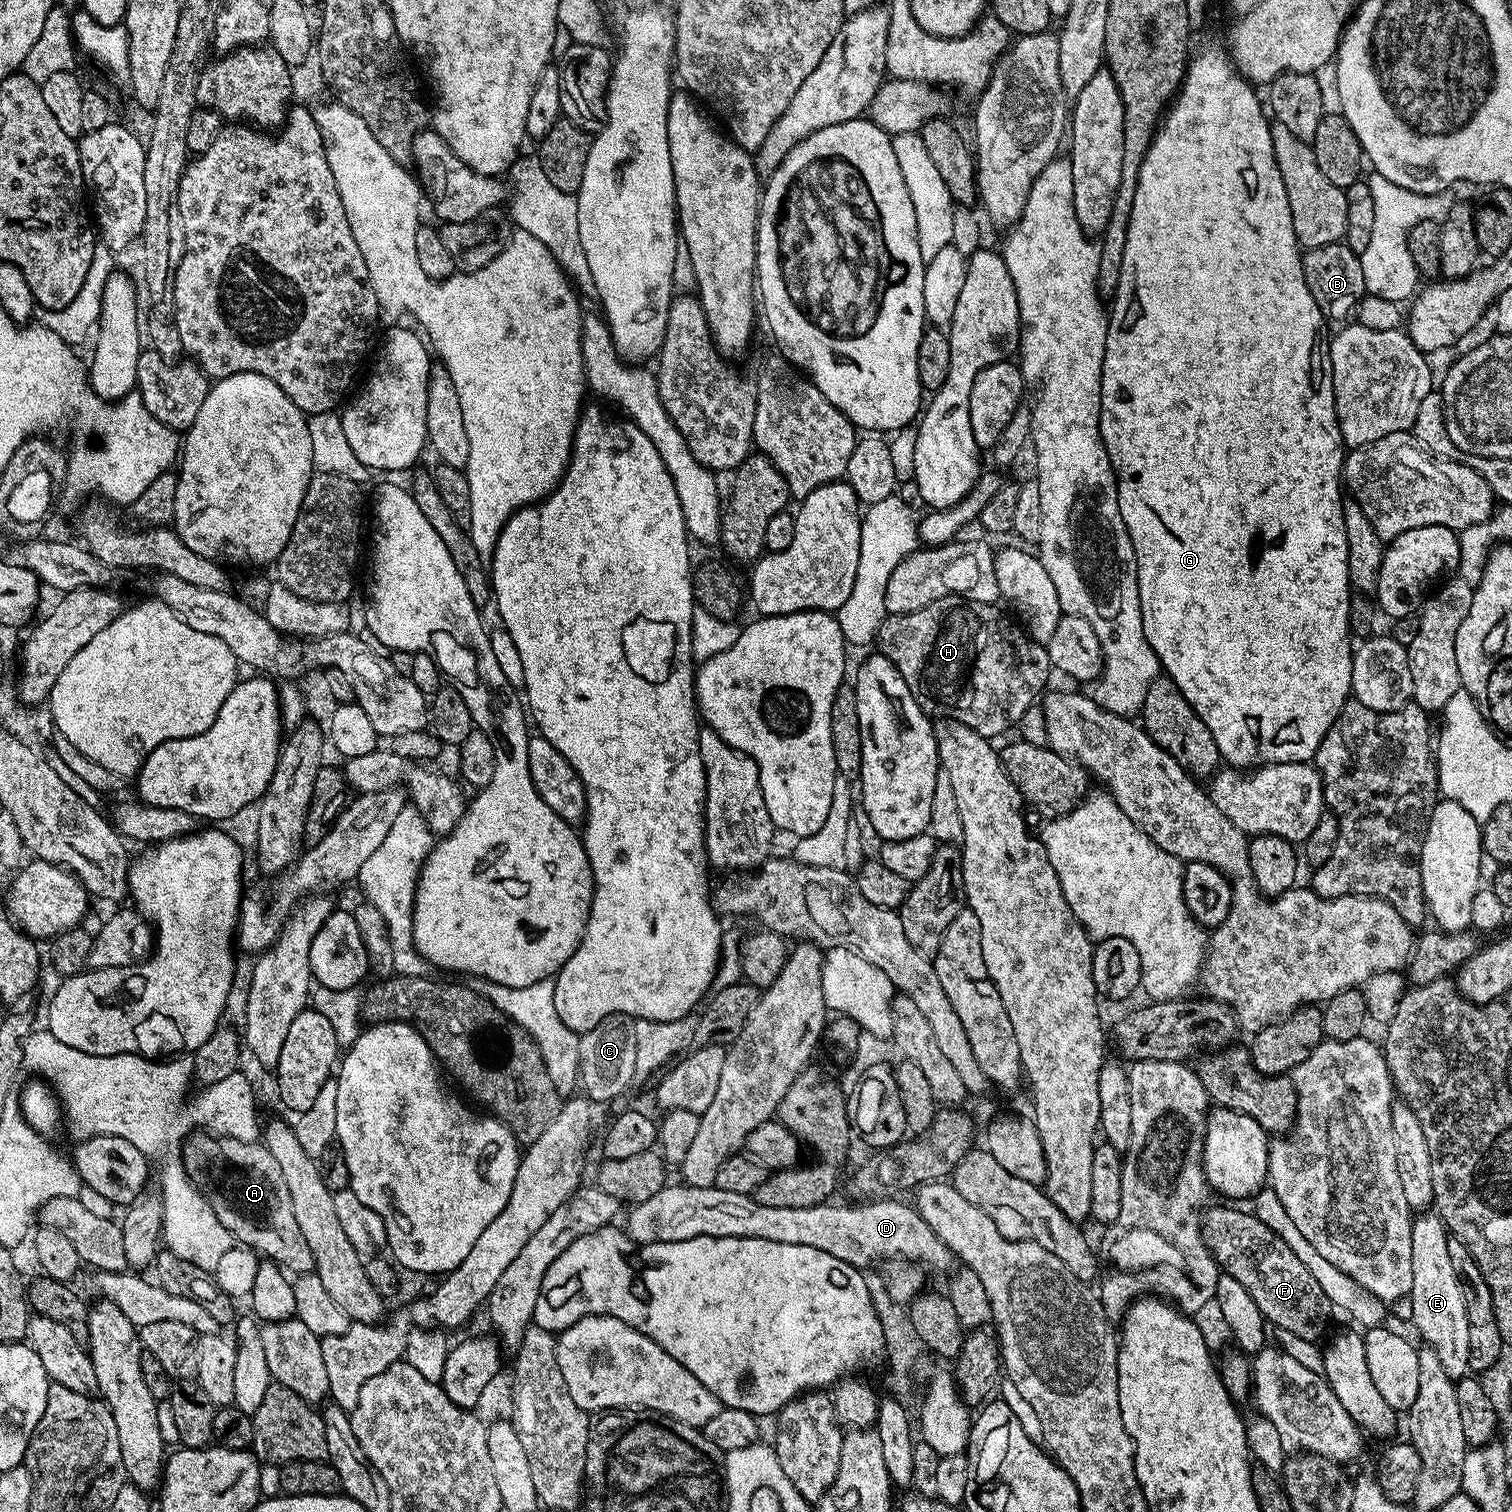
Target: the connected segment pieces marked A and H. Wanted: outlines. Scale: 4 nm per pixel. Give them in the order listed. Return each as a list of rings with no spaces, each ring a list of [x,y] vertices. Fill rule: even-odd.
[[[196,1135],[200,1136],[190,1137],[188,1145],[182,1148],[184,1168],[193,1184],[211,1202],[214,1214],[218,1214],[218,1222],[222,1222],[222,1226],[230,1230],[233,1241],[237,1245],[252,1249],[269,1261],[275,1261],[289,1273],[303,1274],[313,1271],[314,1254],[310,1254],[310,1245],[306,1243],[306,1238],[302,1238],[302,1230],[298,1230],[294,1206],[290,1206],[290,1190],[286,1190],[286,1178],[282,1178],[282,1170],[278,1167],[274,1154],[270,1154],[270,1150],[260,1142],[251,1144],[229,1136]]]
[[[964,594],[947,596],[910,614],[887,615],[875,638],[875,643],[880,644],[879,655],[894,662],[929,718],[957,720],[989,738],[997,738],[1007,728],[1019,725],[1022,714],[1049,687],[1048,672],[1053,671],[1047,647],[1032,639],[1019,623],[1011,624],[998,609],[996,604],[969,600]]]

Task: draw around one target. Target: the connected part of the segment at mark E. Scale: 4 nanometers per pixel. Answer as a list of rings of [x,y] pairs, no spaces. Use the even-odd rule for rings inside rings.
[[[1420,1214],[1412,1222],[1410,1242],[1410,1270],[1414,1270],[1412,1283],[1412,1320],[1420,1331],[1423,1343],[1438,1354],[1446,1374],[1455,1382],[1469,1375],[1470,1321],[1466,1318],[1466,1298],[1462,1282],[1450,1262],[1449,1231],[1436,1214]]]

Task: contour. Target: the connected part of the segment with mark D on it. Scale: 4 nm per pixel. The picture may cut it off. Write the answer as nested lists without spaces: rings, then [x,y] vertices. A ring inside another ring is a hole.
[[[683,1182],[666,1186],[654,1194],[654,1198],[646,1198],[646,1202],[631,1205],[626,1223],[626,1231],[637,1245],[654,1242],[682,1242],[683,1240],[703,1240],[705,1238],[722,1238],[723,1240],[765,1240],[778,1242],[786,1248],[813,1248],[826,1250],[826,1254],[834,1254],[834,1258],[842,1258],[843,1264],[851,1264],[853,1269],[863,1270],[889,1258],[919,1262],[925,1269],[933,1268],[936,1272],[947,1273],[953,1267],[952,1251],[940,1241],[938,1234],[926,1226],[911,1203],[903,1204],[900,1198],[877,1198],[871,1202],[845,1202],[836,1204],[829,1202],[818,1206],[802,1206],[801,1208],[779,1208],[779,1206],[762,1206],[752,1194],[734,1194],[730,1190],[718,1187],[692,1188]]]

